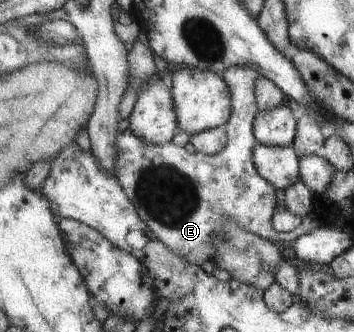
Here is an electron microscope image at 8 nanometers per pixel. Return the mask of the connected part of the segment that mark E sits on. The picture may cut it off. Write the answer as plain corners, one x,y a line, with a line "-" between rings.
233,66
224,73
224,78
231,88
233,96
232,118
225,125
228,129
228,146
215,155
204,154
196,151
194,154
185,150
184,146
177,146
173,142
168,144
153,144
145,142
145,138
139,138
131,128
117,134
117,164
115,164
115,175
125,188
129,198
133,200
137,211
144,222
157,234
157,238
163,240
173,252
181,254
189,262
203,266
207,260
213,262
213,256
217,248
213,244
213,232
225,222
225,218
231,218
245,226
245,230
255,232
263,238
269,238
273,242
295,241
299,236
313,231
324,224
324,219
311,212
301,219
301,224
291,232
277,232
273,226
273,216
279,210
279,198
277,190
262,178
257,171
256,163
253,160
253,148
258,144
254,134
254,125
260,107
256,98
257,80
262,74
255,68
247,66

